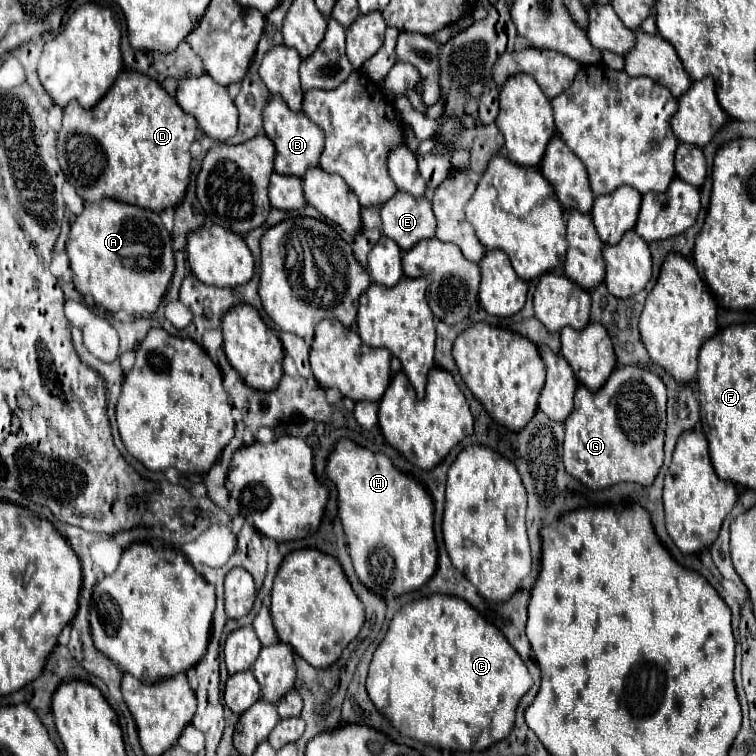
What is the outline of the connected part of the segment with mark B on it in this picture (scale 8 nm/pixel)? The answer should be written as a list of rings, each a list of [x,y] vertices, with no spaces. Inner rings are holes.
[[[273,95],[263,109],[263,129],[265,129],[265,135],[275,143],[275,149],[277,149],[275,171],[279,175],[293,175],[303,179],[309,167],[319,165],[319,155],[323,147],[323,131],[313,121],[309,121],[303,113],[291,111],[287,103],[277,95]]]

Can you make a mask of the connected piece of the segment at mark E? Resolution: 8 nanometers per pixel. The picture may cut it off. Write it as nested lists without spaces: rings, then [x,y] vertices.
[[[397,191],[387,203],[381,205],[383,233],[391,237],[403,251],[415,243],[435,235],[435,215],[427,197],[415,199],[409,193]]]

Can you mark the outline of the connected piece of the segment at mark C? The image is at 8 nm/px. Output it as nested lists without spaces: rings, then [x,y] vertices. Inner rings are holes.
[[[431,595],[431,597],[423,597],[413,603],[403,605],[395,613],[385,639],[375,649],[371,665],[369,665],[369,675],[367,675],[367,695],[369,695],[371,703],[377,707],[377,711],[383,717],[387,717],[391,721],[391,725],[401,735],[417,739],[425,745],[433,745],[439,749],[451,749],[451,751],[485,751],[491,745],[503,741],[511,733],[513,723],[515,723],[515,709],[517,709],[521,697],[531,689],[531,685],[533,685],[533,679],[531,679],[525,663],[517,655],[517,651],[509,645],[509,641],[503,637],[503,633],[497,631],[497,627],[493,627],[491,623],[487,623],[467,601],[463,601],[459,597],[449,597],[449,595]]]

